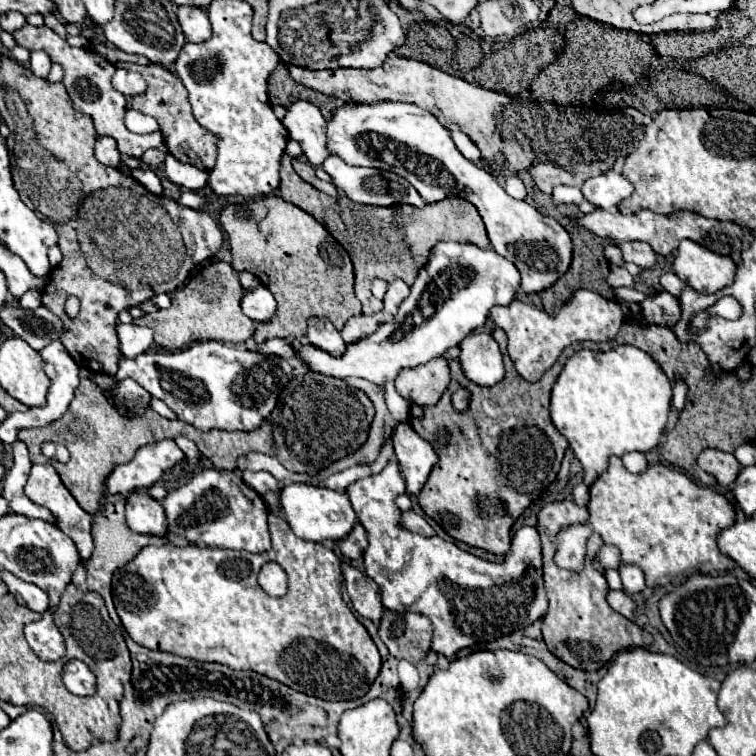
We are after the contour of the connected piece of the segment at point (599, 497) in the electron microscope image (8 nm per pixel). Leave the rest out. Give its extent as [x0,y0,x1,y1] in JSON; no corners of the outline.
[555,457,737,587]

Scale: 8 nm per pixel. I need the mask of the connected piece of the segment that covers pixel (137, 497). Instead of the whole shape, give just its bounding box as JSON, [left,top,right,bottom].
[125,489,167,537]

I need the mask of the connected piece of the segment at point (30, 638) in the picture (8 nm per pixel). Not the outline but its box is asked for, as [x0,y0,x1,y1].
[25,611,65,661]

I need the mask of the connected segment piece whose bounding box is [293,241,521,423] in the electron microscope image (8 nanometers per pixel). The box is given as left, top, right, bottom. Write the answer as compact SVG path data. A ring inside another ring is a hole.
M441 241L431 249L427 265L419 271L419 277L411 285L409 297L399 305L393 321L383 323L375 333L349 343L345 353L335 357L319 347L311 347L307 341L295 341L295 359L307 369L323 375L347 379L363 377L371 383L383 383L387 389L387 409L391 415L405 423L409 421L409 405L395 393L395 379L399 371L423 365L435 357L441 357L447 349L457 347L477 327L483 327L493 305L507 305L515 299L521 285L517 267L495 255L493 249L481 249L471 243Z

